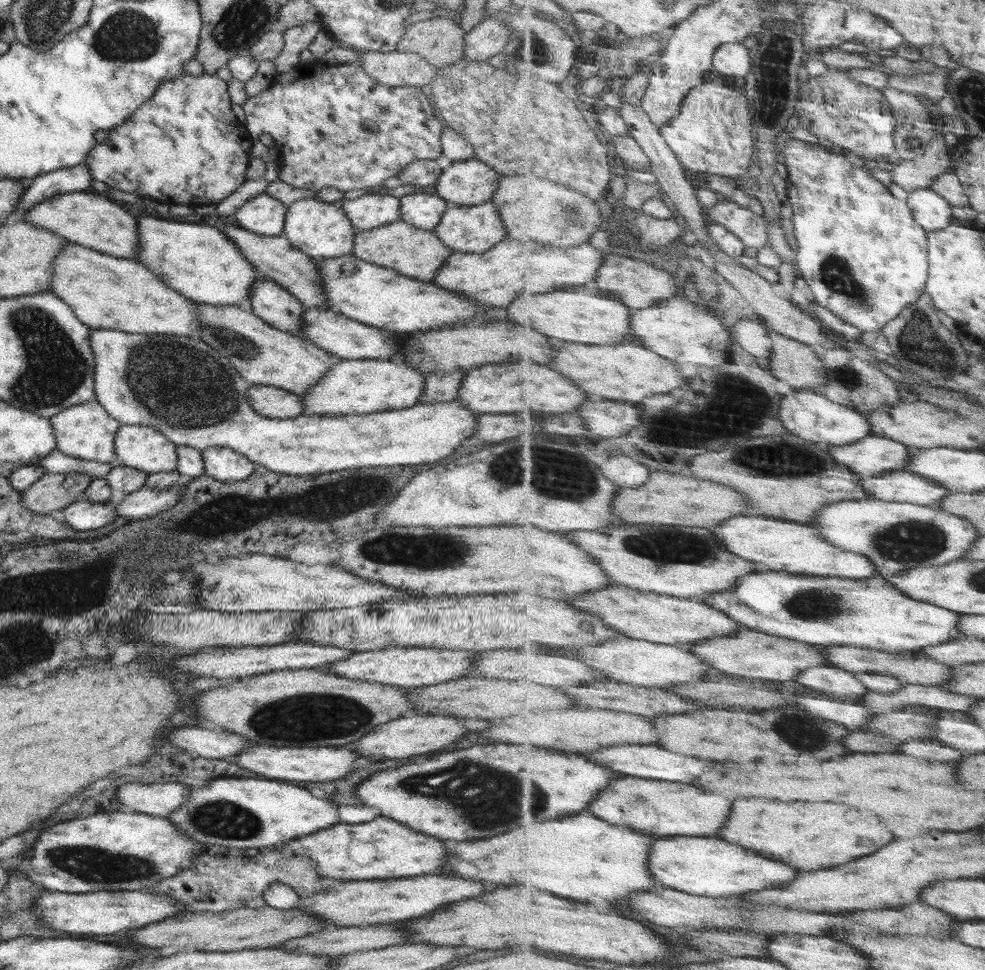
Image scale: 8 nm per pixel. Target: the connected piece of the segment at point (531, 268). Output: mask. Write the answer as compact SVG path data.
M504 238L496 243L492 248L482 254L466 254L454 252L452 256L446 258L444 266L438 270L438 274L432 278L432 283L444 289L458 292L478 301L478 303L492 304L500 309L506 310L507 306L520 294L548 294L566 290L570 286L574 288L583 286L594 286L600 268L605 266L608 250L600 249L590 243L582 243L576 248L555 247L554 245L544 245L538 241L517 241L516 239Z

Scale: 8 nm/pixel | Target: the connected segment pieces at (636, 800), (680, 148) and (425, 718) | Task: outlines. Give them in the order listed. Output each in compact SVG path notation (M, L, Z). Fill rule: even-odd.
M625 776L616 780L592 802L592 812L610 823L630 825L662 836L717 836L728 824L734 802L718 792L684 782L664 782L650 778Z
M706 82L696 86L691 94L688 94L688 98L682 106L683 114L680 114L679 118L676 118L675 122L668 127L660 128L686 169L699 178L699 181L695 182L697 185L703 185L708 173L736 177L749 174L752 158L754 158L754 154L758 153L754 150L759 150L754 148L757 146L757 142L754 140L754 124L752 124L753 105L751 98L740 90L734 90L734 88L730 88L726 84L718 84L718 82Z
M417 714L394 717L390 722L376 726L374 730L370 730L366 736L362 736L360 740L356 740L350 746L352 746L352 750L360 755L360 758L380 756L380 758L398 760L398 758L410 758L410 756L442 750L450 744L456 744L466 734L468 734L468 729L464 725L463 718L448 715Z

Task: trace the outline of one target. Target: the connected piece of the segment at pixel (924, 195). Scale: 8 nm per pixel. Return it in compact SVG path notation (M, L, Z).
M931 188L916 189L908 192L906 201L914 210L914 218L929 232L946 229L954 222L953 204L938 191Z

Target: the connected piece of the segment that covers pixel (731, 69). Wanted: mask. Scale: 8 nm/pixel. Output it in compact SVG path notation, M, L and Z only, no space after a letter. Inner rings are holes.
M742 43L723 45L715 56L714 68L726 76L748 76L752 72L754 58L750 48Z

